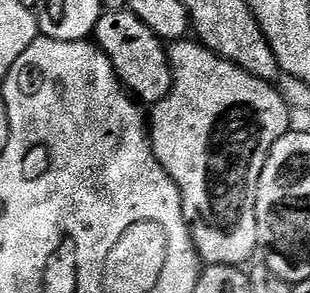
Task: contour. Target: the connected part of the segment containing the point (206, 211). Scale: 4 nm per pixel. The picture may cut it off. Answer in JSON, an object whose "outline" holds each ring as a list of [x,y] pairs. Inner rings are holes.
{"outline":[[[181,40],[171,43],[167,47],[168,62],[172,66],[172,87],[170,92],[161,102],[155,103],[150,110],[150,141],[152,151],[162,168],[172,177],[174,184],[180,190],[182,196],[182,208],[184,218],[188,221],[188,231],[192,234],[192,243],[196,246],[196,252],[209,266],[240,266],[253,253],[258,250],[258,216],[256,215],[256,197],[258,196],[258,180],[262,176],[262,168],[278,140],[283,134],[289,133],[288,106],[284,98],[275,90],[271,81],[254,76],[246,72],[242,67],[236,66],[230,60],[218,56],[213,50],[207,50],[196,40]]]}

